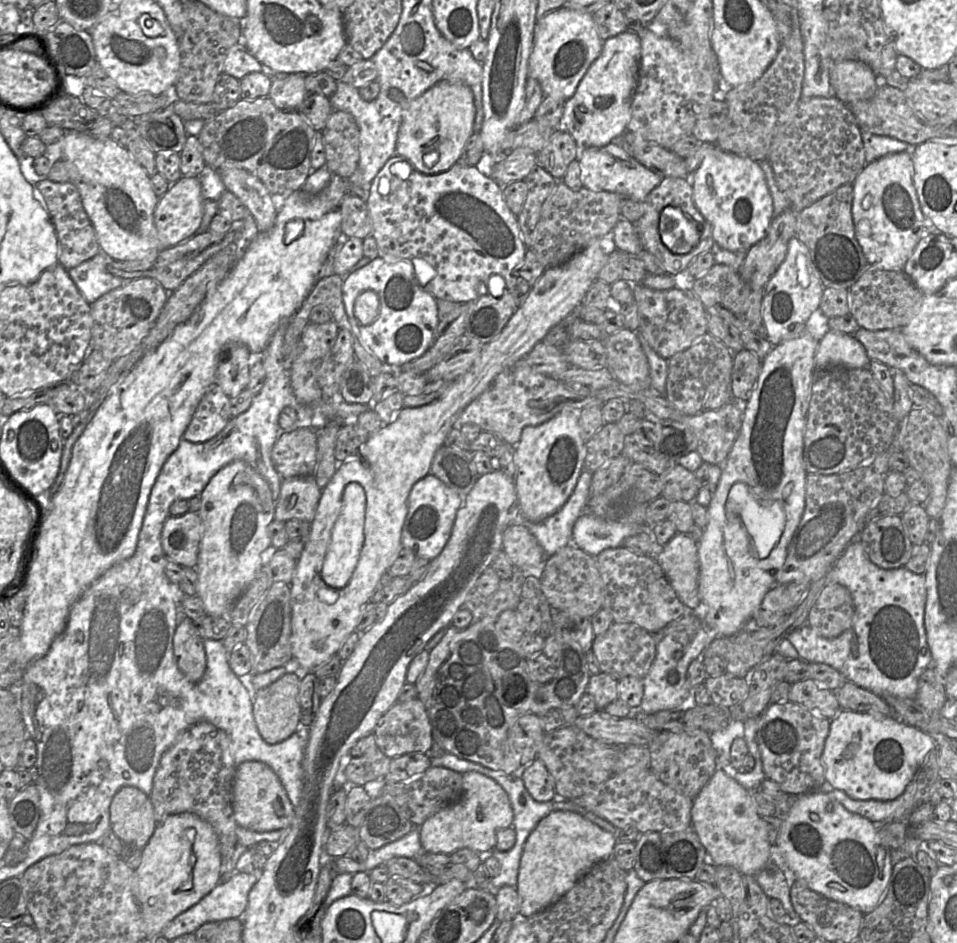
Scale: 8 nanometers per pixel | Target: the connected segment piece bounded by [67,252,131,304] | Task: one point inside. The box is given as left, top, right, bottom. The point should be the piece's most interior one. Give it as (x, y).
(99, 281)

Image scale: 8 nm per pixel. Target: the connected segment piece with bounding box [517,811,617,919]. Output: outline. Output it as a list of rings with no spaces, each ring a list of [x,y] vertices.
[[[553,811],[528,837],[521,857],[517,891],[520,918],[527,919],[564,897],[597,863],[613,857],[617,838],[582,815]]]

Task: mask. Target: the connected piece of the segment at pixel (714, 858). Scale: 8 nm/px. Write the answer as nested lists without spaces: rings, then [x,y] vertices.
[[[716,769],[709,782],[694,798],[691,820],[691,826],[714,866],[728,865],[742,875],[756,876],[771,861],[766,823],[757,812],[752,792],[742,787],[724,769]]]

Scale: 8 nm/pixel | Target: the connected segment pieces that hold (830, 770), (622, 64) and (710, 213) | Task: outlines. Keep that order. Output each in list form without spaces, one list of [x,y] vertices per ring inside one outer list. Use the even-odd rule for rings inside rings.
[[[841,710],[830,720],[822,753],[825,779],[834,789],[855,800],[893,800],[903,793],[934,748],[932,736],[896,716]]]
[[[626,30],[603,41],[602,52],[590,65],[581,79],[573,96],[565,101],[560,129],[566,130],[575,142],[587,147],[602,147],[621,137],[627,128],[631,116],[631,103],[638,84],[641,57],[641,40],[637,33]]]
[[[717,148],[690,173],[690,182],[694,205],[710,224],[714,242],[720,247],[747,251],[765,237],[773,218],[773,203],[758,162]]]

